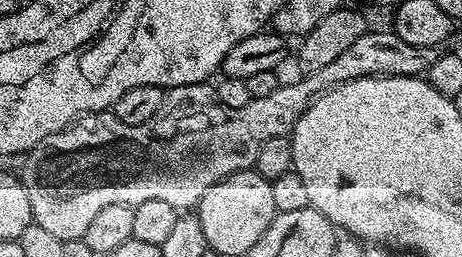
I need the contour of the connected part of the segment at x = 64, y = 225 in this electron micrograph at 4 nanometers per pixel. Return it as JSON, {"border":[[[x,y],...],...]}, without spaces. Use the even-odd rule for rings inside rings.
{"border":[[[370,29],[363,33],[363,37],[359,37],[354,43],[343,52],[340,57],[335,57],[335,61],[331,61],[323,69],[318,71],[308,72],[298,83],[289,83],[279,85],[275,89],[275,93],[270,93],[268,97],[259,97],[258,99],[250,99],[247,105],[243,105],[243,109],[231,109],[227,105],[218,103],[212,98],[209,99],[205,95],[193,95],[189,99],[189,112],[185,112],[185,107],[179,100],[170,98],[159,109],[159,113],[155,113],[155,117],[151,117],[151,121],[143,121],[143,125],[123,125],[123,121],[115,118],[110,118],[109,123],[101,123],[98,127],[77,127],[81,125],[73,125],[63,131],[57,131],[53,135],[48,135],[47,138],[40,143],[39,146],[28,152],[26,157],[26,168],[23,169],[19,176],[21,184],[27,189],[27,197],[31,200],[31,213],[33,221],[39,225],[43,225],[43,229],[48,229],[54,237],[59,237],[61,240],[67,239],[84,239],[87,225],[91,225],[91,221],[98,215],[107,205],[131,205],[133,208],[138,207],[143,201],[167,201],[171,205],[175,205],[178,209],[193,209],[196,208],[197,202],[203,197],[203,193],[207,193],[207,189],[211,189],[211,185],[215,185],[219,181],[223,181],[228,175],[233,175],[236,171],[247,171],[254,166],[256,157],[259,156],[259,149],[271,137],[279,137],[280,135],[288,136],[292,132],[293,126],[296,125],[297,119],[311,104],[313,100],[321,94],[322,91],[329,91],[332,87],[343,85],[347,81],[355,81],[356,79],[366,79],[372,75],[384,77],[386,75],[412,75],[421,77],[428,72],[429,66],[437,60],[439,51],[435,47],[424,47],[423,45],[411,45],[407,41],[403,41],[403,37],[399,37],[391,29],[385,31],[376,31]]]}

